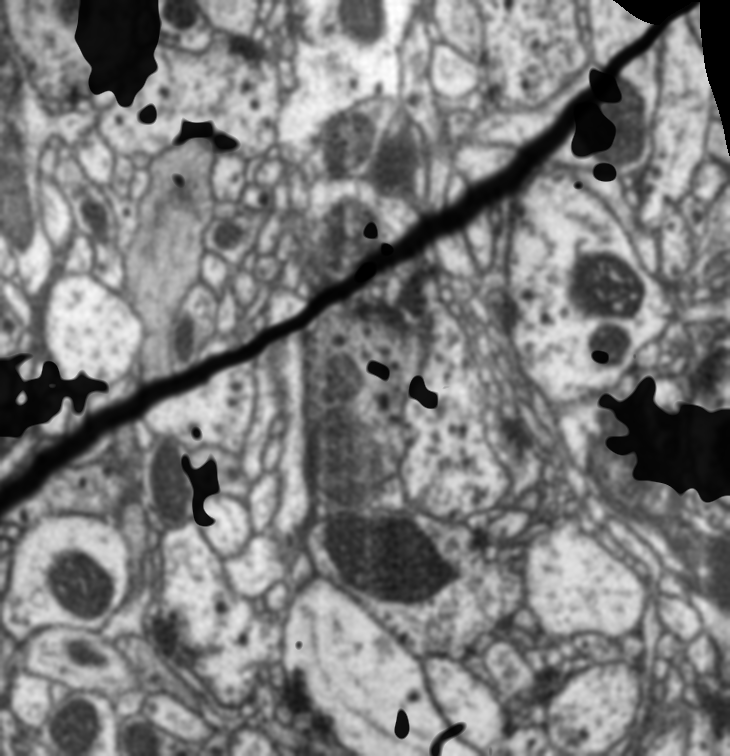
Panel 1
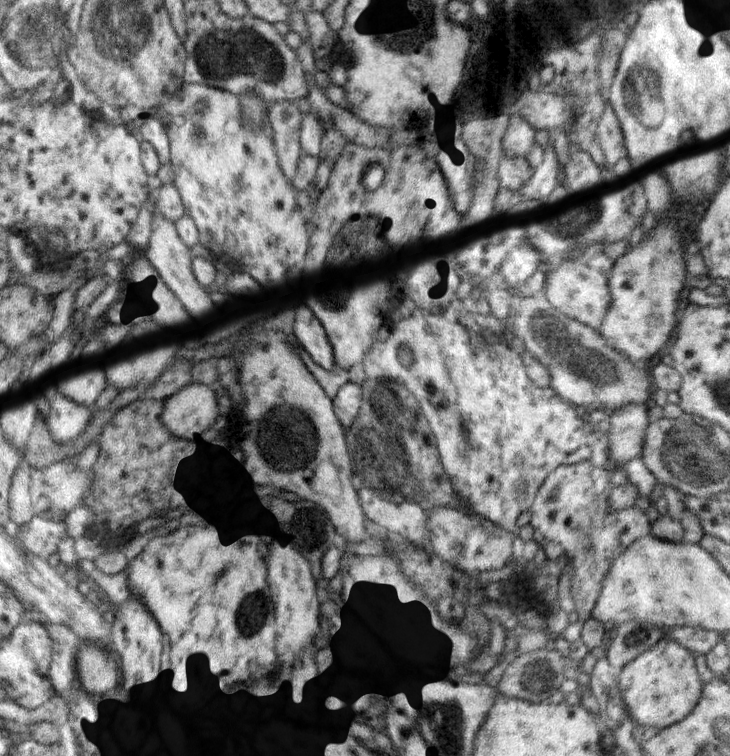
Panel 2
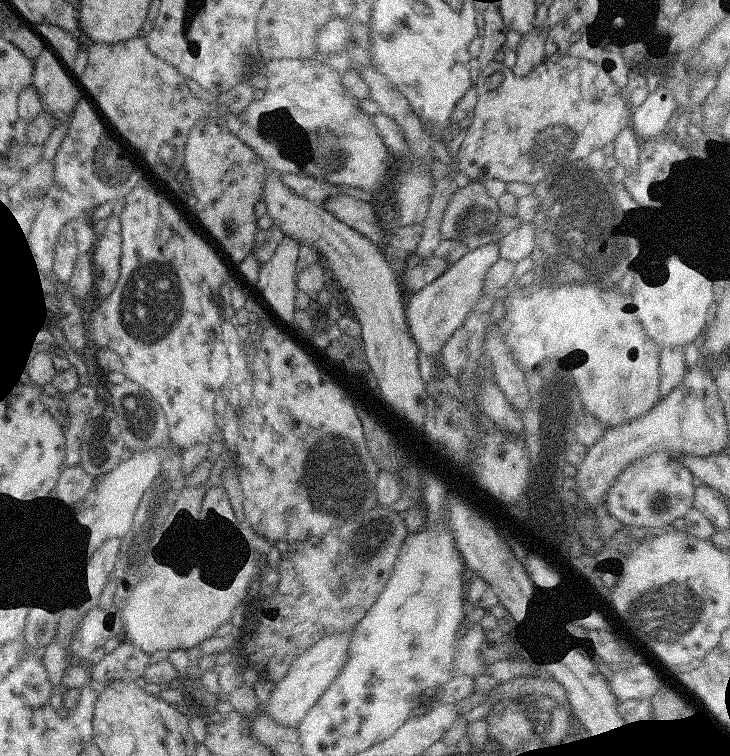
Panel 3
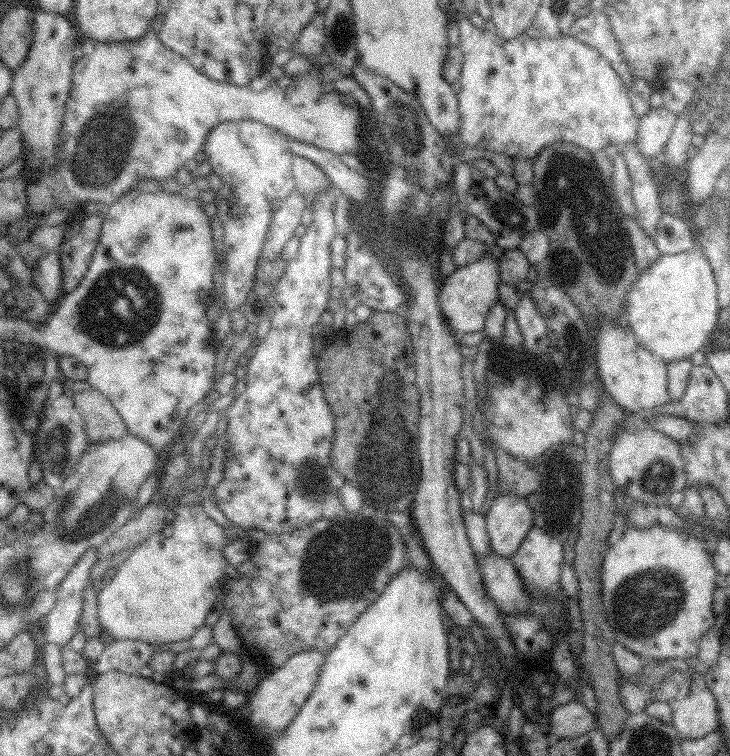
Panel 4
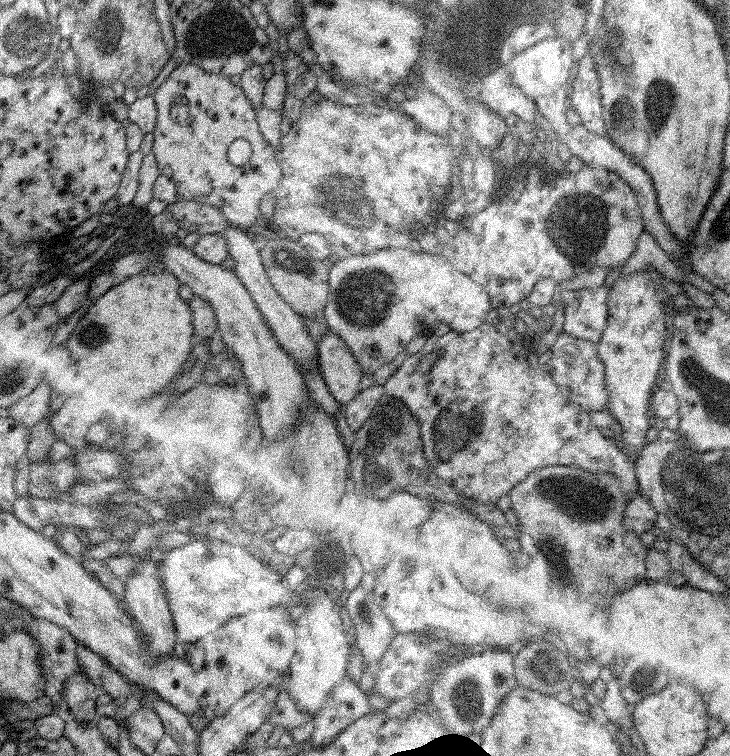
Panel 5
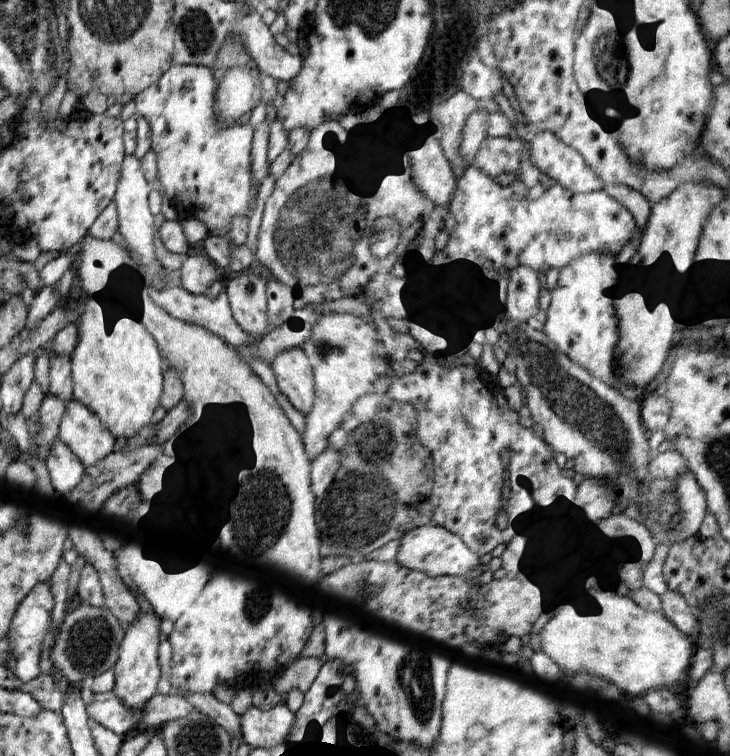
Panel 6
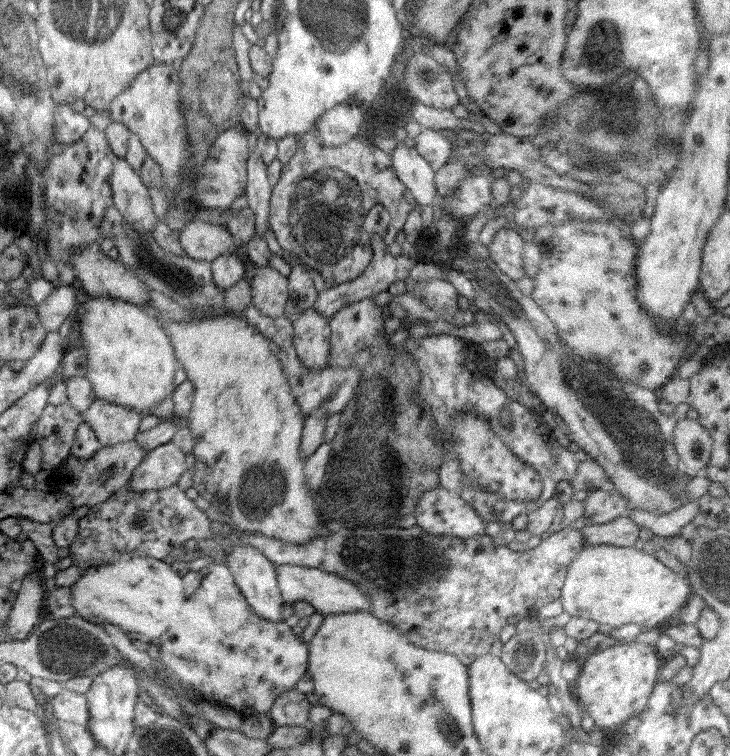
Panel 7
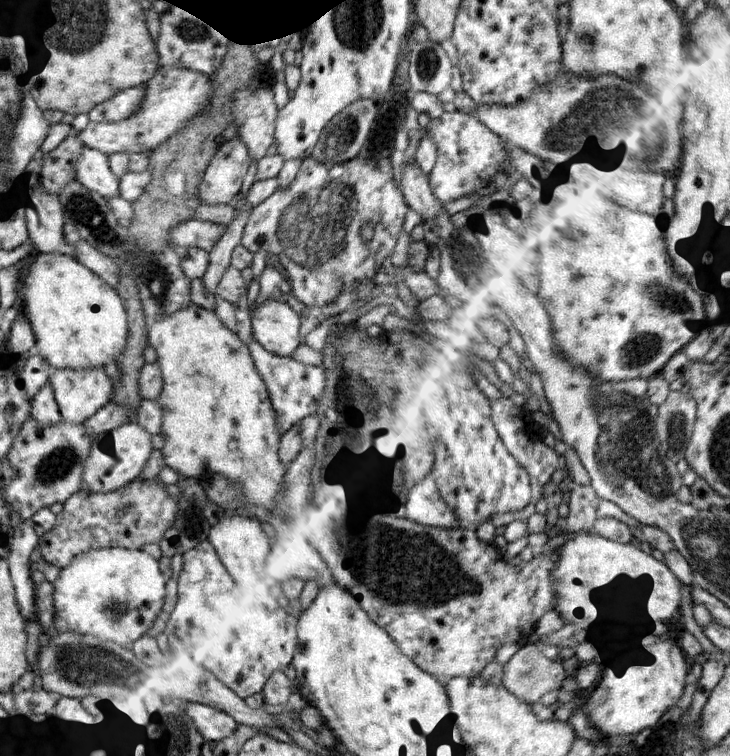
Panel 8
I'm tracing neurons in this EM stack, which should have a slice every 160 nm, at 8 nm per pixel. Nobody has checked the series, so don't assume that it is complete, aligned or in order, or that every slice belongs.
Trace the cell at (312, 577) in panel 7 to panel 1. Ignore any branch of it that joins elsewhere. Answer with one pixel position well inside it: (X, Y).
(263, 565)

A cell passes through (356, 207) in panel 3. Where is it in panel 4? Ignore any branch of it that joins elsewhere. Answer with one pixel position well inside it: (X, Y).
(354, 187)

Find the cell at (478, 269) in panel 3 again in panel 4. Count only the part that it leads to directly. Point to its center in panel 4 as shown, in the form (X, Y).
(467, 297)

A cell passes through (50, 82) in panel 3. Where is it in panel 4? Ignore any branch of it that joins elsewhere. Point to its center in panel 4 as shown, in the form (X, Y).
(40, 87)

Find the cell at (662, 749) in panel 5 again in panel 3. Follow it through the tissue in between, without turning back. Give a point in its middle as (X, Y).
(141, 739)

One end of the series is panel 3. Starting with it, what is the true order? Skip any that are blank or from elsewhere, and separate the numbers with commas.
3, 4, 1, 8, 7, 6, 2, 5

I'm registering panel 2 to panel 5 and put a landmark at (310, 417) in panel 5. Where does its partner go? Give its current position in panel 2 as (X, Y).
(309, 397)

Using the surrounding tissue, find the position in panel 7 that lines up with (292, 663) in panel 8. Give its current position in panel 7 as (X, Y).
(296, 678)

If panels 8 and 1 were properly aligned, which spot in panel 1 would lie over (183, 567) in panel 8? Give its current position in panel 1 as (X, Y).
(175, 551)

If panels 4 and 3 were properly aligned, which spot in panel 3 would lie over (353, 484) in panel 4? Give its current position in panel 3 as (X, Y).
(370, 475)

